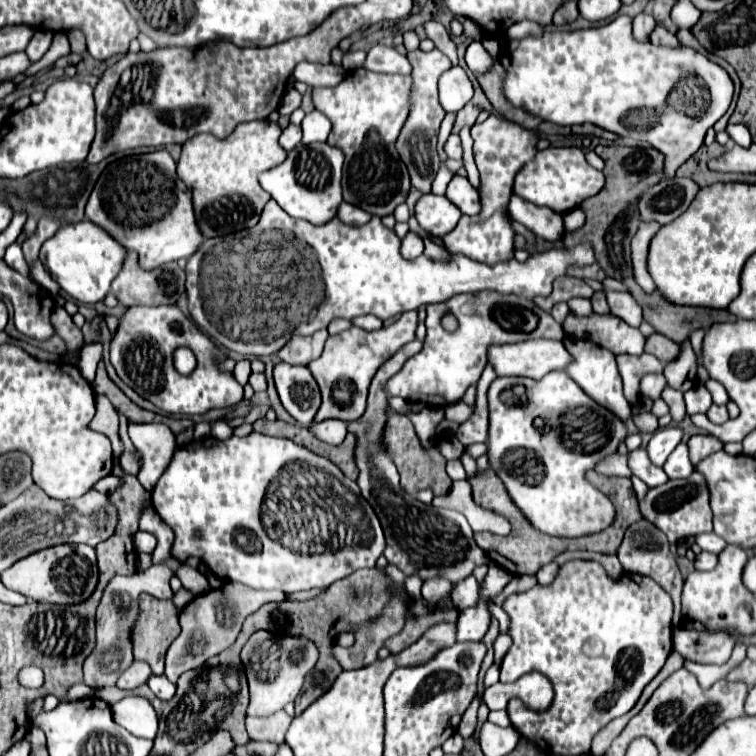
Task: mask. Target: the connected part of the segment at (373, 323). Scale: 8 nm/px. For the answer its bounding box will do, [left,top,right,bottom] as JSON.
[351,314,383,330]

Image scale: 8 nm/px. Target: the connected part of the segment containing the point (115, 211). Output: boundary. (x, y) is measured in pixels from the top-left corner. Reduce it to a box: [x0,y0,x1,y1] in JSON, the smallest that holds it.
[85,150,203,270]

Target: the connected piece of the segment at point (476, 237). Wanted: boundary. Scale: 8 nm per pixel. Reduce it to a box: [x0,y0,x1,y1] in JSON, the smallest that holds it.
[441,114,539,264]

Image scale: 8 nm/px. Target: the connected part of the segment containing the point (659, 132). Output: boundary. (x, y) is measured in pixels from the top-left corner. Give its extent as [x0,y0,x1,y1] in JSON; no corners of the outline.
[499,16,733,178]

